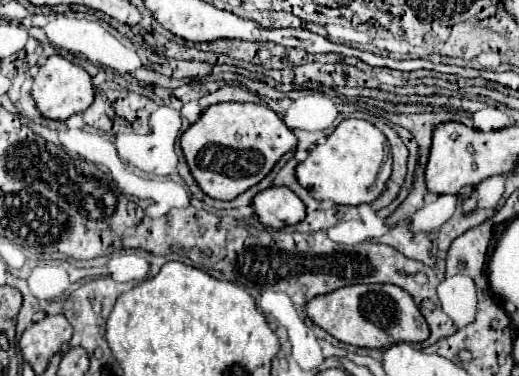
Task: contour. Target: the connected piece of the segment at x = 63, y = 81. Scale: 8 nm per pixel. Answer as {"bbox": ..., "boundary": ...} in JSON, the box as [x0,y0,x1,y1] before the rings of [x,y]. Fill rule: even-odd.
{"bbox":[32,55,96,121],"boundary":[[[52,55],[40,67],[38,75],[34,77],[32,97],[36,101],[36,109],[42,113],[42,117],[66,121],[72,115],[84,113],[92,105],[92,101],[96,97],[96,87],[92,85],[92,77],[80,65],[64,59],[62,55]]]}

